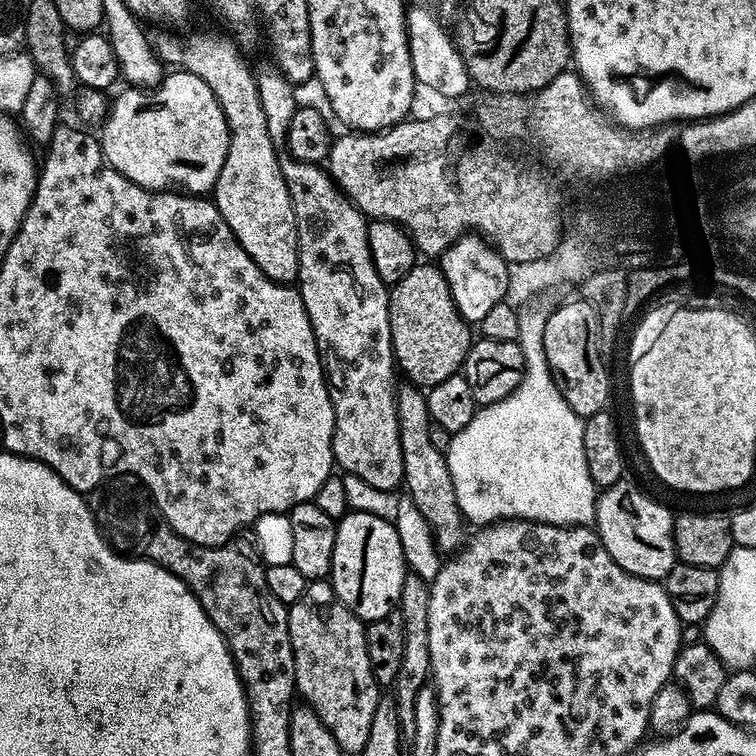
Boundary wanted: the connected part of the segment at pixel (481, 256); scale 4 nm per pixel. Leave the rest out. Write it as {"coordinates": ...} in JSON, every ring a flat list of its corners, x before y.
{"coordinates":[[476,234,461,235,459,240,439,257,438,267,444,274,448,289,463,320,476,326,494,305,508,295,508,273,510,265,487,240]]}

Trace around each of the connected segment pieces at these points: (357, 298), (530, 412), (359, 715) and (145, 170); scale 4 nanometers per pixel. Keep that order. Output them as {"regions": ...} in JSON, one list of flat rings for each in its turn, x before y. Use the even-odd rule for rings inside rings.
{"regions":[[[284,158,280,161,280,169,282,178,286,178,286,190,290,190,290,202,294,206,300,297,316,335,320,359,324,362,324,378,328,382,328,393,334,406,332,459,339,467,341,464,345,468,343,471,347,475,362,478,362,482,370,482,370,486,378,486,378,490,395,493,395,488,399,489,404,483,404,463,398,438,398,381,394,371,388,313,390,288,374,270,372,255,368,250,366,217,348,201,320,164]],[[520,316,520,334,518,343,524,355,524,377,522,382,506,398,502,398,493,404,483,405,470,418,470,422,453,435,451,444,445,451,447,465,450,466,451,481,454,482,455,496,458,498,461,517,469,525,487,526,496,523,497,520,535,520,538,524,557,524,563,528,582,528,591,525,596,518,596,497,598,489,596,483,590,478,586,470,586,454,582,450,582,434,584,433,584,420,566,402,566,398,560,393,560,387,556,385,556,379,552,377,550,366,546,362,546,354,543,352,543,326,544,316]],[[327,579,313,580,308,588,288,608,288,629,294,654,296,690,307,707,312,708,322,718,326,730,334,734,338,746,345,754,359,754,370,738,370,722,374,722,374,710,382,698,381,685,376,683,370,670,370,654,366,654,365,621,359,620,339,598]],[[172,70,155,88,128,86,124,90,107,105,107,116,98,128,104,161,143,188,168,190,175,186,188,194,211,193,226,162,230,133,210,86,198,74]]]}

